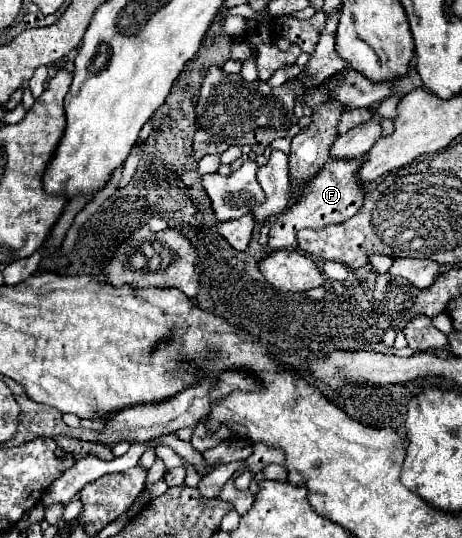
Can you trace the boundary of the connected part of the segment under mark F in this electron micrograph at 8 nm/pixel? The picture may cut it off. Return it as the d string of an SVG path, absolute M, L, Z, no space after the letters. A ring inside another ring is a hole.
M328 159L318 171L318 175L306 185L298 201L290 205L290 211L280 213L276 219L270 223L270 241L268 249L298 249L296 233L300 229L320 229L332 223L344 223L350 219L362 205L364 205L364 185L356 181L356 173L362 167L364 159Z

